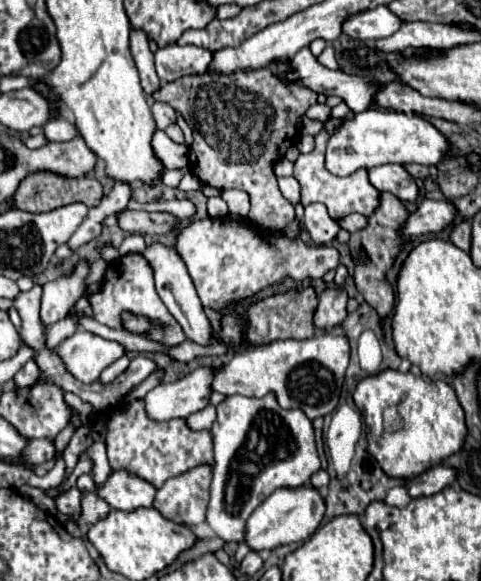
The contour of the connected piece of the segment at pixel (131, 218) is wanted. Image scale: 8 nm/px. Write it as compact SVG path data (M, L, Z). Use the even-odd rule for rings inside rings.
M124 211L120 213L118 225L128 233L152 233L164 235L176 229L178 219L170 213L148 213L148 211Z

